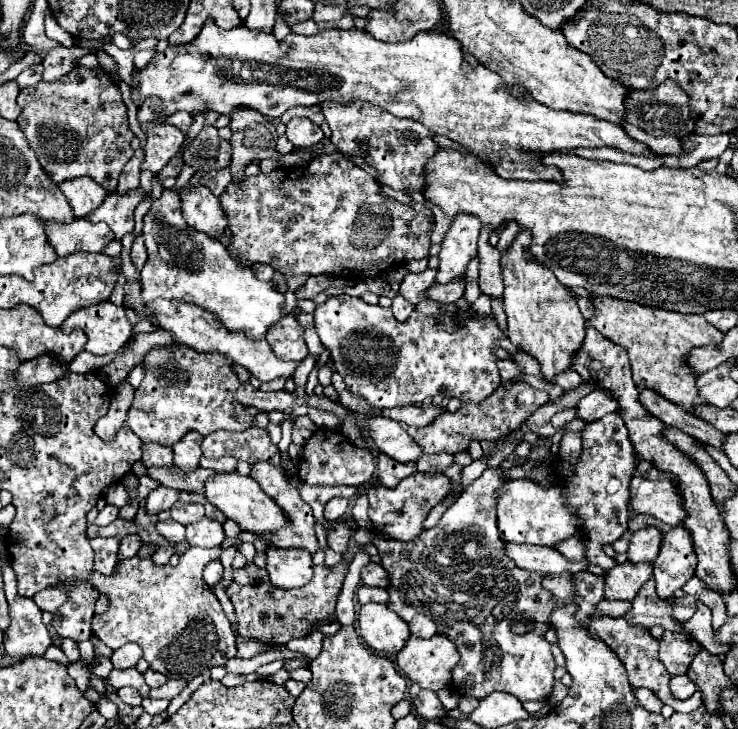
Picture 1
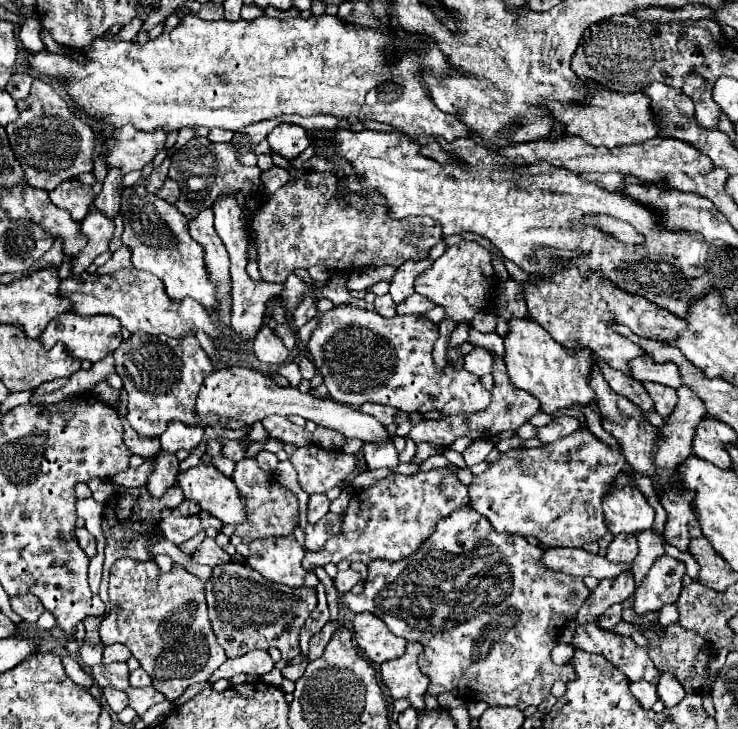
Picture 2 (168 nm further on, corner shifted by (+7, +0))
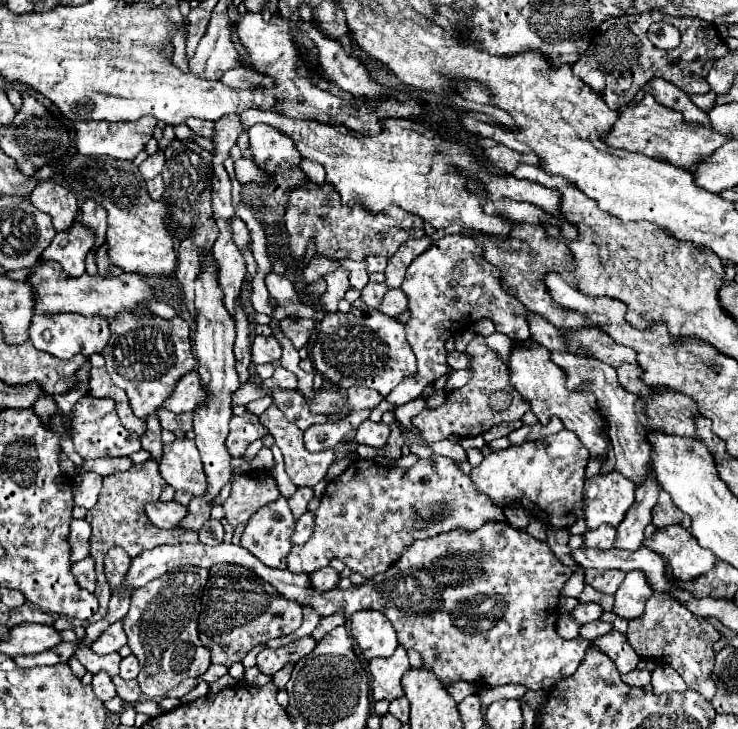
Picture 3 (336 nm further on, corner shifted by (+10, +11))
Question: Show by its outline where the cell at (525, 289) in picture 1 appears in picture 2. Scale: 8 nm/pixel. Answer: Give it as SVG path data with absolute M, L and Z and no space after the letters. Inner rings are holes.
M531 318L509 320L509 334L505 336L505 366L509 382L533 394L541 402L541 412L553 416L559 410L567 410L575 404L589 406L595 402L595 392L589 386L591 380L591 354L587 350L573 350L573 356L567 348L557 344L549 332L545 332Z

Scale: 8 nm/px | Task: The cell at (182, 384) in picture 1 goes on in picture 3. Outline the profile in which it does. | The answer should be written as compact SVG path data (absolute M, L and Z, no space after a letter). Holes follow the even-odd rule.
M118 313L110 331L110 341L102 351L108 375L114 385L126 391L134 415L146 419L170 399L180 377L198 363L192 353L190 325L182 317L162 319L152 313L140 313L140 317L134 317L134 313Z

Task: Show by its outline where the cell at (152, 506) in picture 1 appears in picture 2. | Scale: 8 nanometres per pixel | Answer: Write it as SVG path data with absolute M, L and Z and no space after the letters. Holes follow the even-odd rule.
M159 452L153 458L153 472L147 480L147 488L153 496L163 496L167 488L175 484L175 476L179 472L179 460L171 452Z

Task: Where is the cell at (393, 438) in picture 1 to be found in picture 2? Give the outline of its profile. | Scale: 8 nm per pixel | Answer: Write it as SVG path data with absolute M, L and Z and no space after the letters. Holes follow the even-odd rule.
M227 368L227 370L217 370L205 378L201 384L201 392L197 394L197 416L201 424L213 426L219 424L221 428L245 428L255 424L257 420L263 420L269 414L279 414L279 416L289 416L289 414L299 414L305 420L311 420L319 426L331 428L341 432L345 438L359 438L363 442L379 442L385 440L389 434L385 432L385 426L377 422L373 416L367 416L359 412L353 406L339 404L335 400L321 400L307 394L301 394L299 390L287 386L281 388L277 386L271 378L265 378L261 372L251 370L251 368Z

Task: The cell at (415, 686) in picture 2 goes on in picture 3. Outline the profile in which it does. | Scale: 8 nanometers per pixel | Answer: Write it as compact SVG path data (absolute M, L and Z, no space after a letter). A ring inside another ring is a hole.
M398 647L392 657L376 657L368 665L372 677L372 697L378 699L396 699L404 695L402 677L410 671L408 653L404 647Z

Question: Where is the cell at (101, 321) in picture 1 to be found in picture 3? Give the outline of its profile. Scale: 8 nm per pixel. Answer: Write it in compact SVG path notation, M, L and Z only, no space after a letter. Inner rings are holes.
M58 313L58 315L34 315L34 321L30 325L30 341L36 349L52 353L60 359L70 359L76 353L82 353L84 357L90 357L94 353L100 353L106 347L106 341L110 341L110 325L104 317L98 315L78 315L78 313Z

